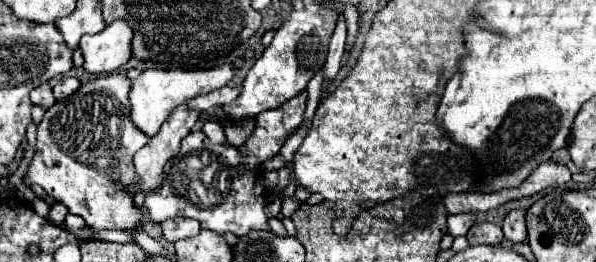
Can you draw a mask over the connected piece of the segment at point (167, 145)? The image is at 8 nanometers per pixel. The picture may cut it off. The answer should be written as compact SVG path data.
M179 105L163 123L159 133L151 137L145 147L141 147L135 157L133 165L137 171L137 183L127 187L131 193L137 191L151 191L159 187L163 181L163 167L165 163L179 153L181 139L191 133L195 121L199 119L197 111L189 111L187 105Z

